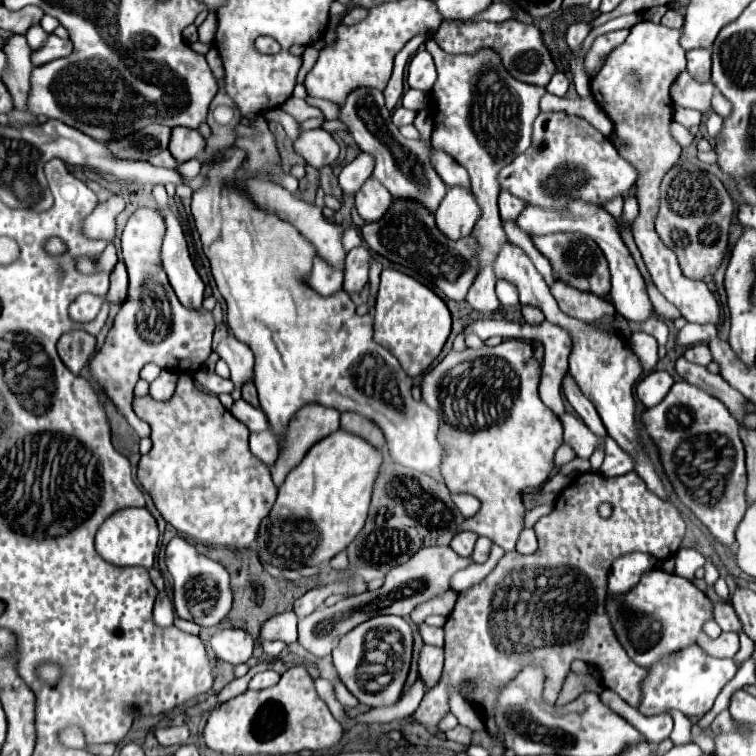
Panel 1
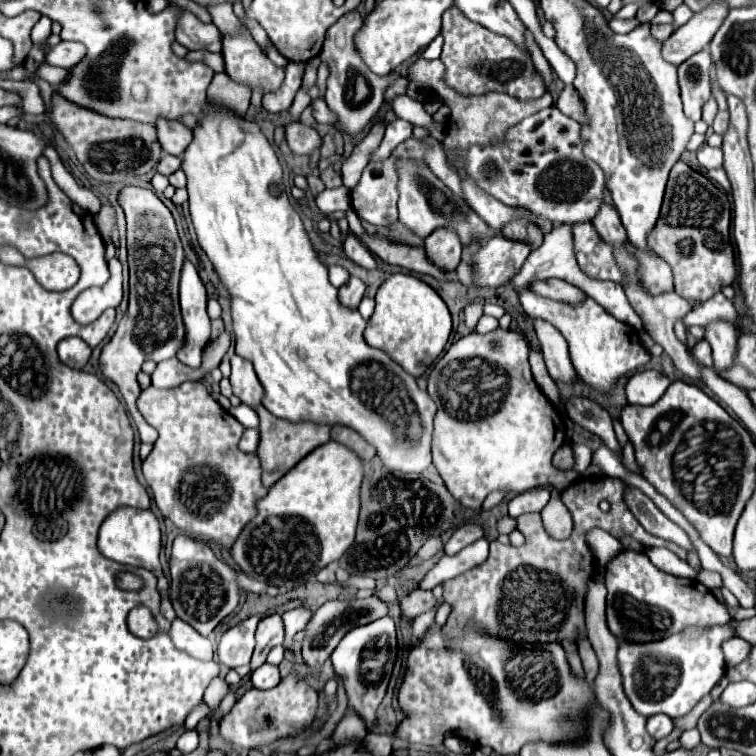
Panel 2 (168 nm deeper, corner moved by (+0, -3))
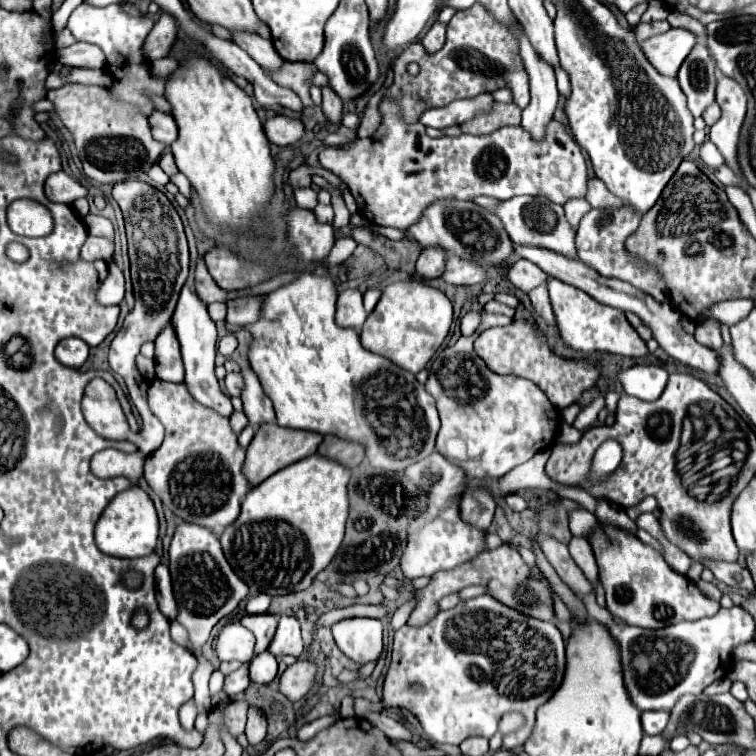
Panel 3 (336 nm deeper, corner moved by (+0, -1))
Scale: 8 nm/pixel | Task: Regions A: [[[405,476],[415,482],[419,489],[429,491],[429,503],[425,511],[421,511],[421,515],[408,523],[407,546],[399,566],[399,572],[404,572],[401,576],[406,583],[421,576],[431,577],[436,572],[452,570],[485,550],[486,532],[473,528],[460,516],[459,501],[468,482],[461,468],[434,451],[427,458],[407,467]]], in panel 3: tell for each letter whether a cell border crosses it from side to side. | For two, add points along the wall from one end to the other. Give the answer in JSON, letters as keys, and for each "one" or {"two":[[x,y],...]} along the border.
{"A":"one"}

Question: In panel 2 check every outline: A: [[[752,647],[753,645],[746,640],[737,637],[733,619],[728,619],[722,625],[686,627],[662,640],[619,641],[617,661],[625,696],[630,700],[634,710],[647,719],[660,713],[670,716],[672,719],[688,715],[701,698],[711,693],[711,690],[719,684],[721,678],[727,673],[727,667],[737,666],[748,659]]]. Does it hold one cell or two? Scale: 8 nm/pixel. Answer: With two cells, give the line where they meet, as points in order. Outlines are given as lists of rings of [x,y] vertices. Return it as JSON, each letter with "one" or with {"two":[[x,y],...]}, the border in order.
{"A":{"two":[[736,637],[728,638],[721,645],[724,662],[727,666]]}}

